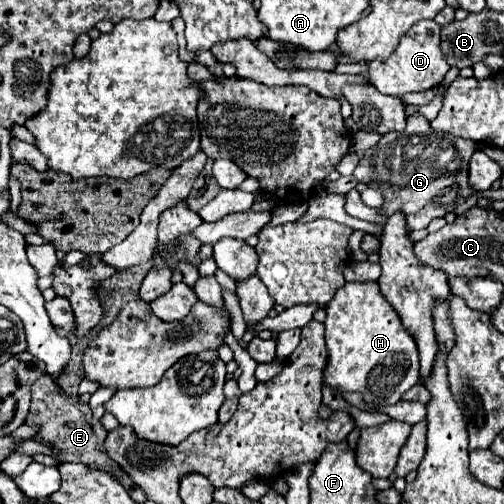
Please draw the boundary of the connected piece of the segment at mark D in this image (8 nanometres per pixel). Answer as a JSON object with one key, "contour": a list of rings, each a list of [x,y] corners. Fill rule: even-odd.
{"contour":[[[421,20],[419,24],[415,24],[415,28],[411,28],[403,36],[397,50],[385,62],[373,60],[369,64],[369,82],[381,94],[389,94],[389,96],[423,92],[423,90],[437,86],[449,70],[449,64],[447,64],[447,60],[439,48],[439,36],[441,36],[439,30],[441,30],[441,26],[435,20]]]}

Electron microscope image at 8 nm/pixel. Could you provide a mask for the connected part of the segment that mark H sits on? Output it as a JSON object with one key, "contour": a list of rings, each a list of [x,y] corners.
{"contour":[[[351,282],[339,288],[337,296],[331,300],[331,304],[327,304],[325,340],[329,358],[323,374],[323,384],[333,390],[361,392],[363,404],[369,408],[369,412],[379,412],[381,406],[397,404],[401,396],[419,380],[419,356],[415,340],[407,334],[391,304],[381,296],[377,282]]]}

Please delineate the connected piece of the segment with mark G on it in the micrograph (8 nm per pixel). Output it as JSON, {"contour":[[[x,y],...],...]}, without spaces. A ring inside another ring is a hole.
{"contour":[[[421,114],[409,116],[404,132],[397,134],[391,132],[383,136],[373,148],[365,150],[365,156],[361,158],[359,166],[355,168],[355,178],[363,184],[371,184],[373,180],[379,180],[379,190],[383,192],[383,206],[381,208],[367,208],[359,196],[357,190],[349,190],[345,194],[345,212],[353,218],[385,226],[389,216],[395,212],[401,212],[407,222],[407,230],[423,230],[429,226],[429,222],[437,216],[445,216],[447,212],[455,210],[459,204],[467,200],[467,196],[473,192],[467,184],[467,168],[469,168],[469,158],[475,152],[475,142],[465,140],[453,134],[439,134],[432,130],[429,120]],[[413,136],[417,136],[419,144],[423,144],[423,136],[429,136],[431,142],[425,142],[425,148],[419,148],[419,156],[429,156],[429,158],[405,158],[405,148],[407,144],[413,142]]]}

